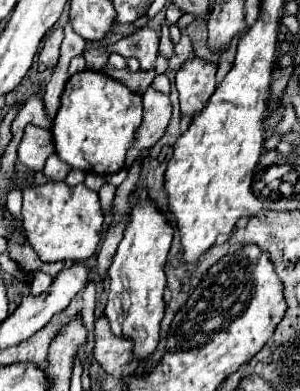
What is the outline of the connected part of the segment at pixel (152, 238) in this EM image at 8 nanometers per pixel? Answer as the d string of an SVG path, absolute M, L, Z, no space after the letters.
M151 199L137 201L135 207L131 209L123 239L109 267L111 291L105 315L115 335L133 341L135 357L139 361L149 359L159 343L159 323L165 313L163 291L167 283L163 267L171 247L171 239L173 239L173 227L169 225L167 217L159 211L159 207Z

